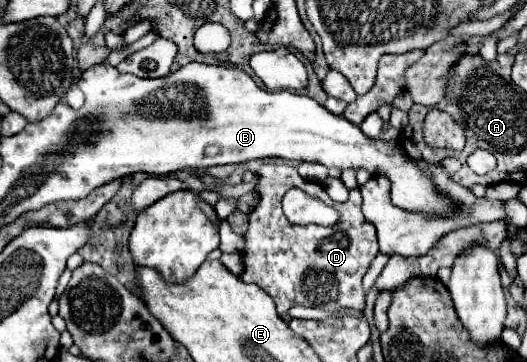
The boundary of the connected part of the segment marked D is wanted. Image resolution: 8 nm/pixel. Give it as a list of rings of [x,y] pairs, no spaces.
[[[264,163],[258,171],[256,191],[260,195],[258,205],[248,215],[250,229],[244,235],[246,249],[242,253],[244,275],[242,281],[258,285],[266,291],[284,315],[288,309],[302,305],[324,311],[336,311],[342,307],[364,309],[362,277],[374,257],[378,255],[376,229],[362,219],[362,215],[350,217],[342,213],[340,221],[332,227],[322,225],[290,225],[282,213],[282,197],[290,187],[300,187],[306,193],[322,199],[324,203],[336,203],[330,199],[320,183],[308,181],[298,175],[296,167],[288,163]]]

